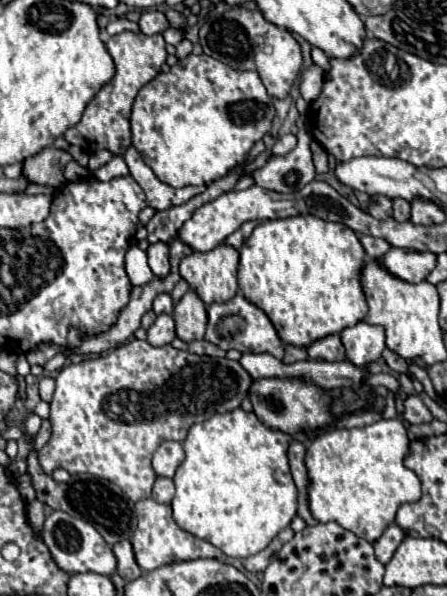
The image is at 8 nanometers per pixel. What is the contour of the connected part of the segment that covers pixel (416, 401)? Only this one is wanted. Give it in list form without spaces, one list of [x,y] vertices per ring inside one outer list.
[[[407,396],[403,402],[403,414],[399,414],[403,420],[407,420],[409,424],[423,424],[423,422],[431,422],[431,412],[427,410],[427,406],[421,402],[419,396]]]

